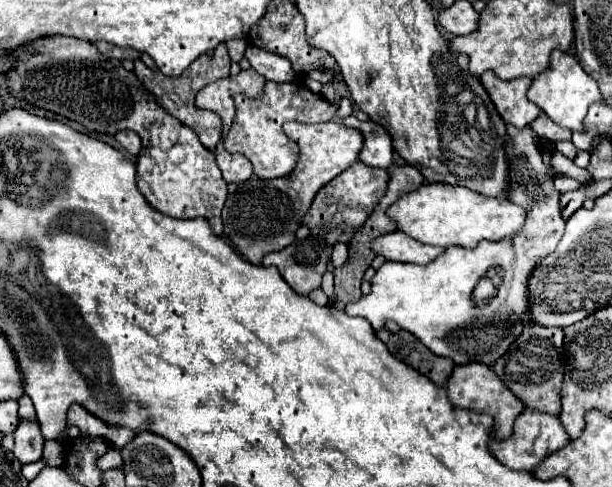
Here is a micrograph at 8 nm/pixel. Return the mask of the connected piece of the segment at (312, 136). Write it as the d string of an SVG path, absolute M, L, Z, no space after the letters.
M332 120L324 124L288 122L284 124L284 132L296 140L300 148L294 170L284 178L272 180L252 176L246 184L240 184L234 194L228 194L222 208L224 234L250 264L262 264L264 254L282 250L296 240L296 230L302 226L302 218L316 192L358 160L360 144L364 142L360 140L360 132Z

